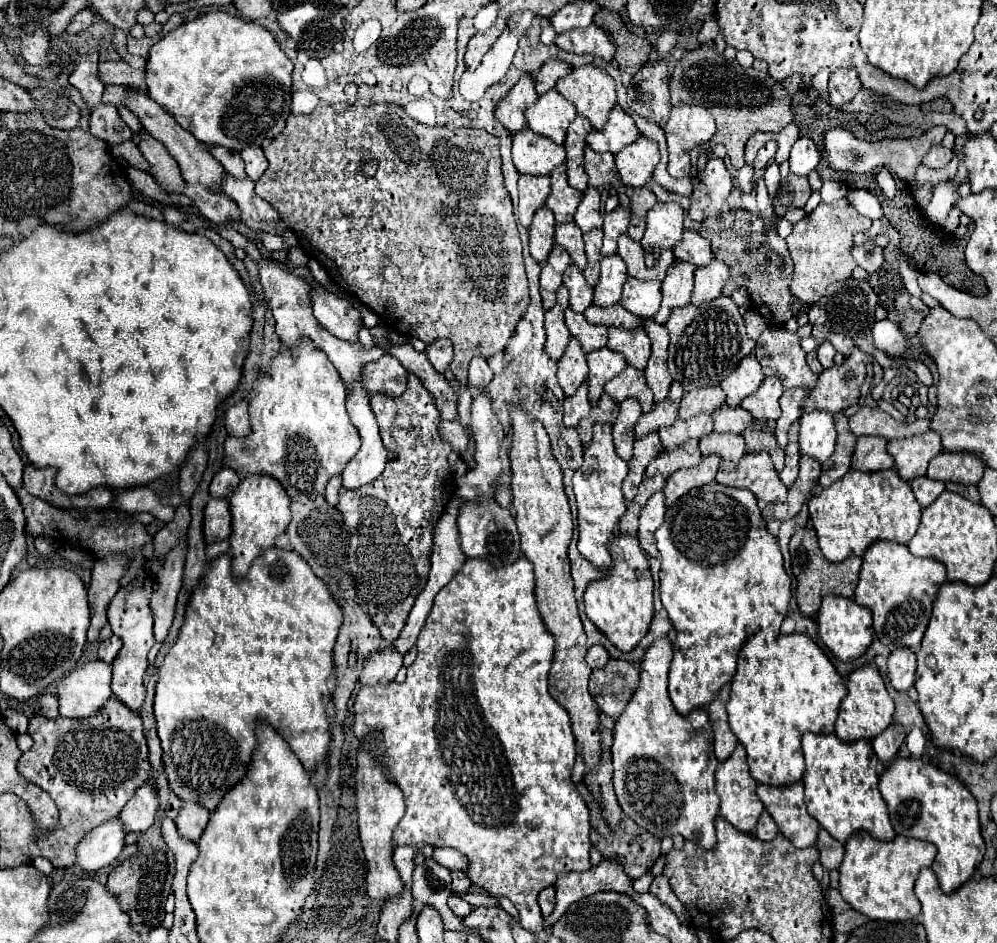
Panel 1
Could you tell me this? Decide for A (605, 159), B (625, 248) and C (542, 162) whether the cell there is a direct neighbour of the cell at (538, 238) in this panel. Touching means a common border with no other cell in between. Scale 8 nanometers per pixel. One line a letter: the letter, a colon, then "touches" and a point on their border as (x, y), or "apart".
A: apart
B: apart
C: apart

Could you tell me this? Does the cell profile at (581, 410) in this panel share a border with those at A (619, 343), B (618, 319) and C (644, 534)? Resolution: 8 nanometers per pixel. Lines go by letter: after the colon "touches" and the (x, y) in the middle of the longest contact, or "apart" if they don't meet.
A: apart
B: apart
C: apart

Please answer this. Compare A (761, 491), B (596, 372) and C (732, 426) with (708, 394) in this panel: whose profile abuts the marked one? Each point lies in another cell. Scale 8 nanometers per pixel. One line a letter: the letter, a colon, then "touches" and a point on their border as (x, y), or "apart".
A: apart
B: apart
C: touches (718, 407)

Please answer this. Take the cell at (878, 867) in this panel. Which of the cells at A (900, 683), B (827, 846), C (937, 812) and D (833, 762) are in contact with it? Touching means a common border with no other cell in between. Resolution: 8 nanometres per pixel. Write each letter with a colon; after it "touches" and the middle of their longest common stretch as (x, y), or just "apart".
A: apart
B: touches (843, 856)
C: touches (922, 839)
D: touches (870, 835)

